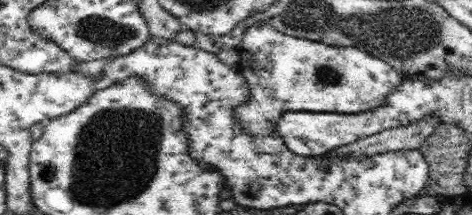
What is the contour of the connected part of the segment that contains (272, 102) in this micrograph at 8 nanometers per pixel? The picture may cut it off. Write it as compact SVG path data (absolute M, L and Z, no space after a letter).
M256 22L245 29L241 44L237 47L240 62L236 70L245 77L249 87L247 102L233 109L234 117L244 133L270 135L276 131L276 122L284 113L326 112L358 113L367 112L385 104L390 91L402 81L402 76L385 60L374 57L354 46L335 46L306 38L292 37L278 31L271 23Z

